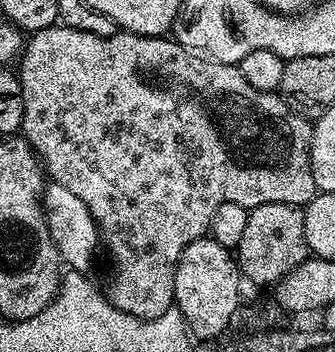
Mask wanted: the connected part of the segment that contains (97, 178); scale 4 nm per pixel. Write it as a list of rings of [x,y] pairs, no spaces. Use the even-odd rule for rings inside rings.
[[[53,25],[31,32],[27,39],[28,44],[24,47],[18,70],[24,106],[20,131],[43,163],[47,178],[58,185],[66,185],[66,189],[75,193],[86,209],[90,209],[100,231],[103,250],[108,250],[112,258],[112,284],[106,287],[106,294],[113,305],[122,309],[122,313],[130,313],[139,319],[153,319],[173,310],[174,277],[178,261],[186,245],[209,234],[214,213],[218,213],[218,205],[233,203],[251,209],[267,203],[285,203],[303,208],[317,195],[318,188],[310,161],[313,124],[304,116],[293,113],[277,92],[254,89],[254,85],[242,77],[239,66],[215,63],[213,59],[188,50],[171,38],[154,35],[95,35],[73,27]]]

